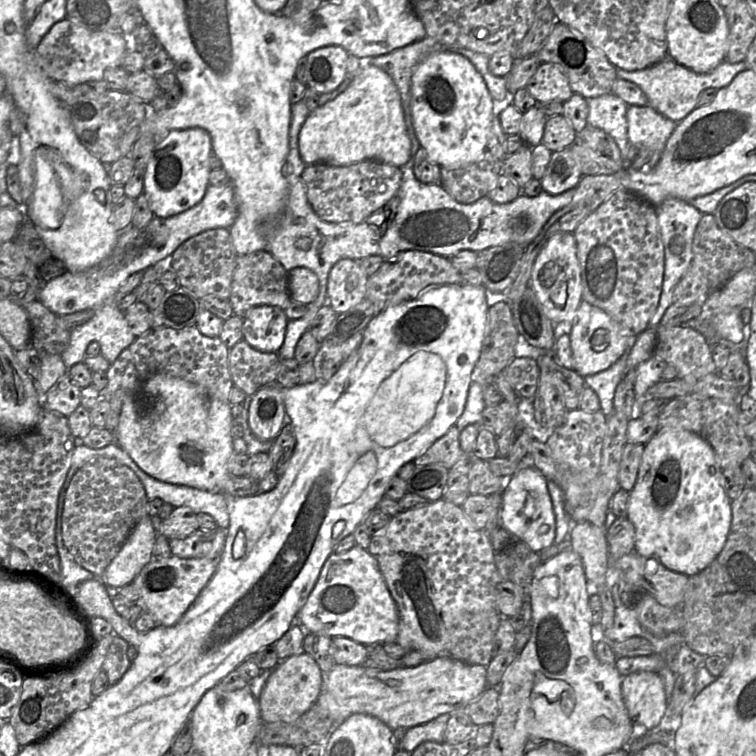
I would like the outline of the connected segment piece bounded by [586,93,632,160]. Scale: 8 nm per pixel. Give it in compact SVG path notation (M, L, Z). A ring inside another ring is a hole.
M613 93L586 98L589 106L587 125L599 128L616 142L622 158L627 158L630 145L626 112L628 104Z

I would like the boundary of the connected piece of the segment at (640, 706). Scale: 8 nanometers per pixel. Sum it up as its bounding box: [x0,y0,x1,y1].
[621,672,666,738]

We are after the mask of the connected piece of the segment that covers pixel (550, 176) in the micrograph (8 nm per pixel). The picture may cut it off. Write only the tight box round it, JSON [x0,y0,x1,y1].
[541,148,582,195]

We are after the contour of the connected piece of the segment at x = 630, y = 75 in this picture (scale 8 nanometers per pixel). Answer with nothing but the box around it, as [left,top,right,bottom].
[617,57,747,123]

